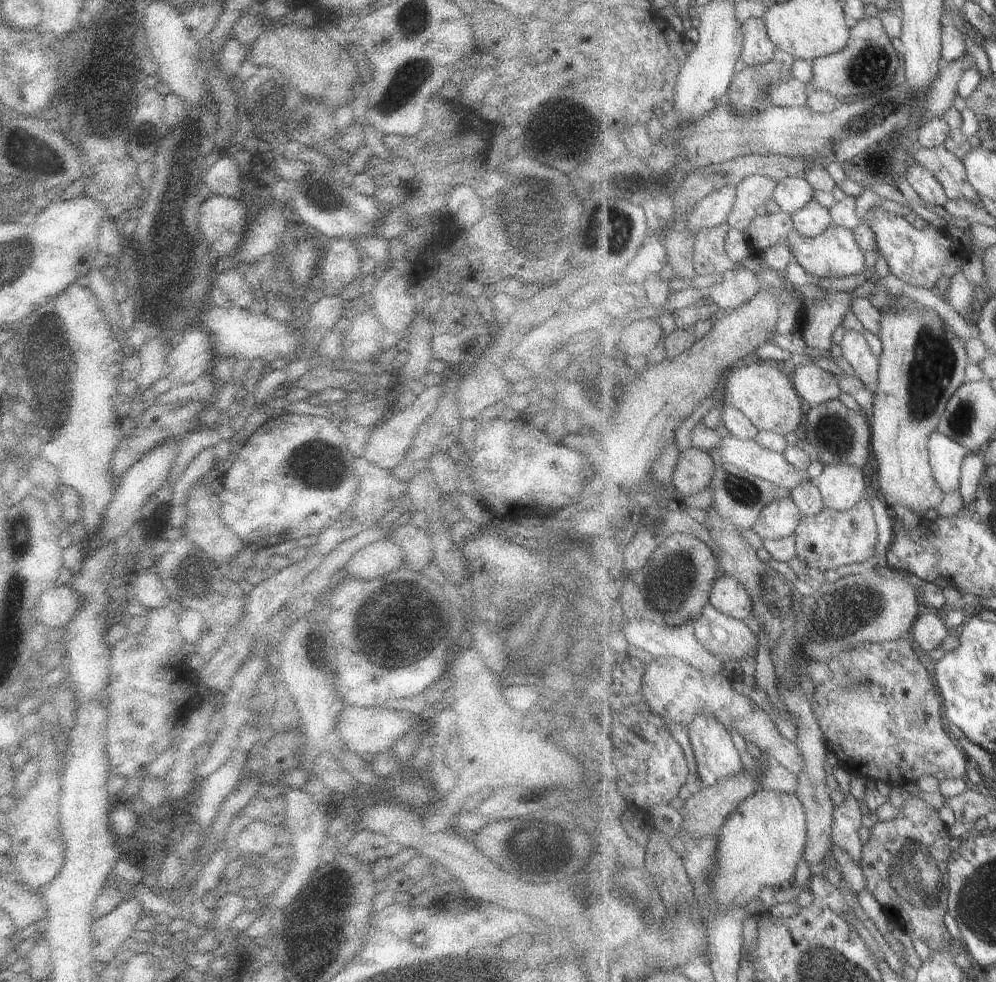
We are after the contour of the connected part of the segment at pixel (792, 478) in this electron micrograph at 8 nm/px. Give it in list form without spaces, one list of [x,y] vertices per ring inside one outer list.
[[[734,435],[725,436],[711,450],[714,451],[723,456],[722,463],[736,465],[790,492],[805,482],[816,481],[808,470],[803,471],[792,465],[784,453],[762,446],[756,439],[747,441]]]

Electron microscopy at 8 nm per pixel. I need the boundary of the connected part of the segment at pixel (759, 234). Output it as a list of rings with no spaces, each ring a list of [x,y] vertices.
[[[784,210],[770,216],[758,216],[750,227],[745,229],[749,238],[753,260],[756,261],[767,248],[789,243],[791,232],[796,230],[793,214]]]

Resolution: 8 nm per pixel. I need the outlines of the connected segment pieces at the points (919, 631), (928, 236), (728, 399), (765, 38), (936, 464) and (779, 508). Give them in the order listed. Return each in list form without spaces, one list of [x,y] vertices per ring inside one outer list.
[[[941,613],[925,614],[918,619],[917,626],[913,628],[914,640],[928,653],[936,651],[948,636],[958,632],[946,627],[945,618]]]
[[[872,209],[863,221],[864,225],[870,225],[876,231],[879,238],[878,250],[884,256],[890,270],[910,285],[932,290],[936,288],[942,276],[948,276],[952,280],[954,275],[962,271],[960,268],[962,258],[971,254],[962,241],[954,240],[932,225],[925,229],[918,228],[908,222],[904,215],[890,214],[883,209]]]
[[[773,361],[736,366],[726,372],[723,390],[720,394],[723,404],[745,412],[761,431],[774,431],[782,436],[798,432],[804,424],[804,400],[797,386],[790,378],[789,371],[777,366]]]
[[[754,18],[745,22],[745,46],[741,58],[754,66],[774,60],[779,46],[769,35],[765,18]]]
[[[939,430],[928,434],[928,449],[934,474],[946,494],[961,490],[963,464],[972,453],[969,448]]]
[[[784,497],[769,504],[762,511],[753,530],[763,540],[790,537],[798,530],[803,517],[803,512],[793,497]]]

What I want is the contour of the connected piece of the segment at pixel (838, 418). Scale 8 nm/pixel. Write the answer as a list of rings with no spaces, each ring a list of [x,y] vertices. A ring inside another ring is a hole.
[[[840,399],[812,406],[807,424],[808,441],[818,449],[820,461],[826,465],[838,463],[864,466],[870,460],[873,446],[873,425],[866,414],[848,408]]]

